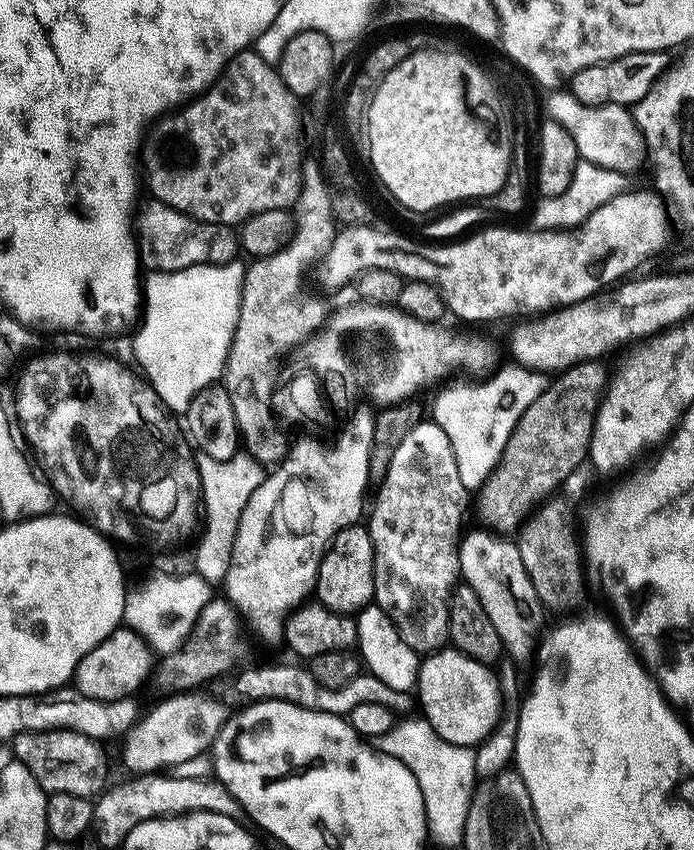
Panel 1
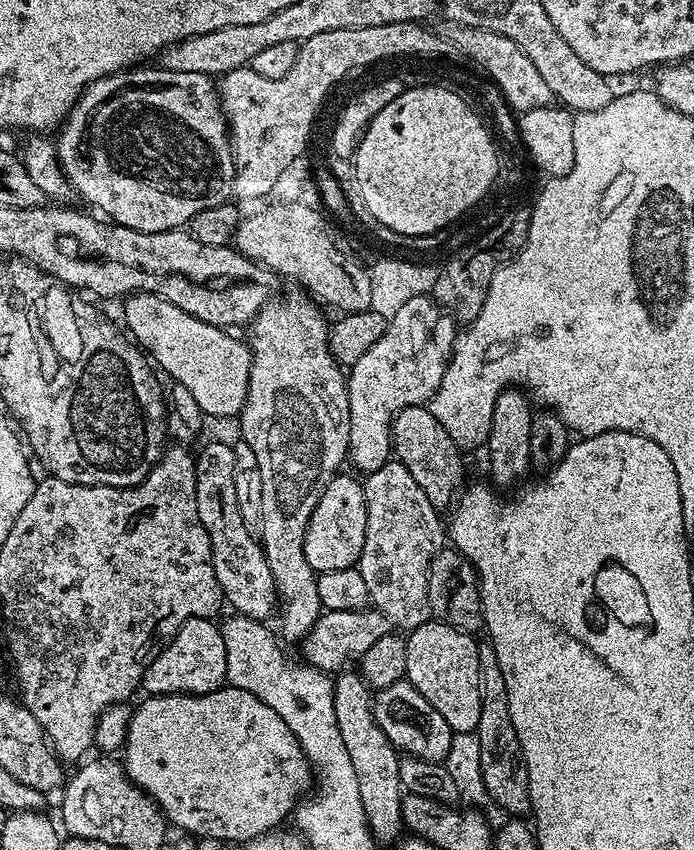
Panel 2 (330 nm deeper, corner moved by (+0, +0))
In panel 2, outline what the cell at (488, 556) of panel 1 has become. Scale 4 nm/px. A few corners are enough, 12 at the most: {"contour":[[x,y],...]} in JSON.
{"contour":[[427,406],[392,419],[395,459],[437,510],[465,487],[462,449]]}

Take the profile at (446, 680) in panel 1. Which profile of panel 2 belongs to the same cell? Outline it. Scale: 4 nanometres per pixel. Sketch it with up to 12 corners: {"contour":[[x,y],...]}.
{"contour":[[429,622],[407,633],[406,679],[453,733],[482,714],[480,649]]}

